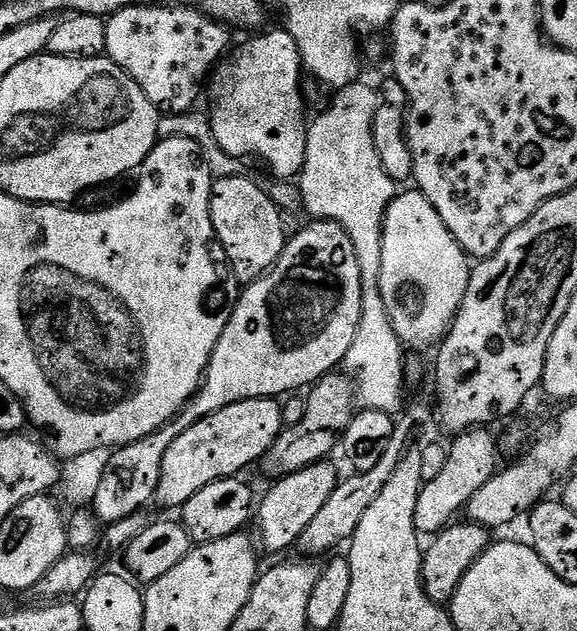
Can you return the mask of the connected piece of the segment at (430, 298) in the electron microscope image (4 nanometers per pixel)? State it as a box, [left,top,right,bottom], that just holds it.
[379,188,471,347]

